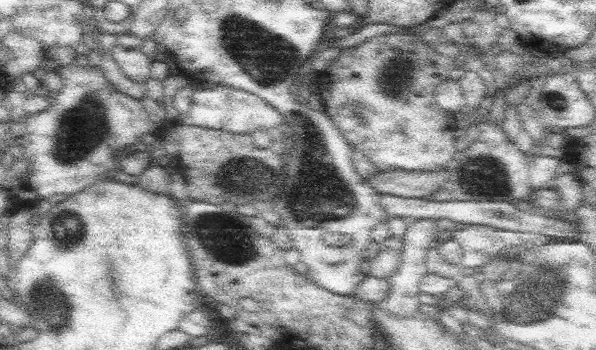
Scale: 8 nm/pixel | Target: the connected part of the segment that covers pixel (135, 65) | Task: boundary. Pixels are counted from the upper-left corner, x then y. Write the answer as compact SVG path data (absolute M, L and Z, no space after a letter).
M117 43L110 49L117 65L128 78L137 82L146 82L151 78L151 63L153 59L141 52L141 49L126 49Z

